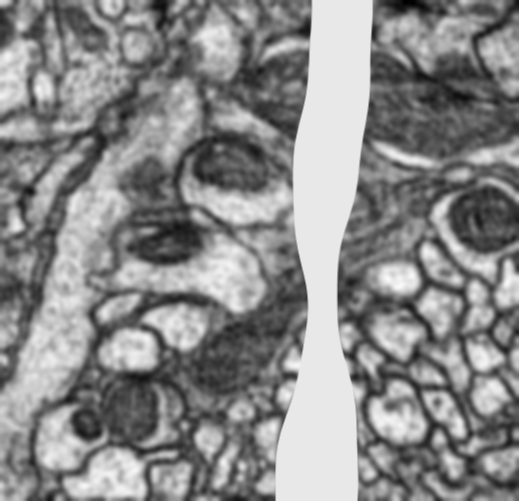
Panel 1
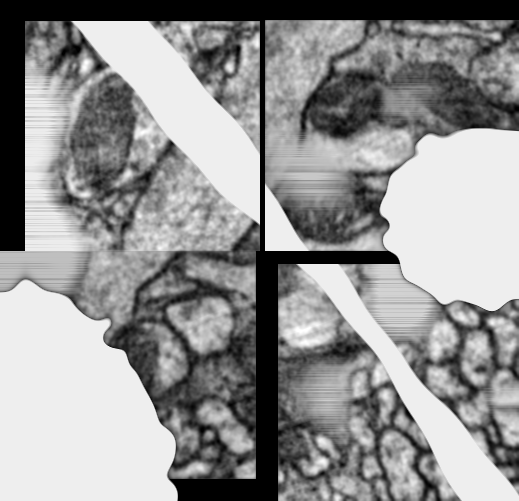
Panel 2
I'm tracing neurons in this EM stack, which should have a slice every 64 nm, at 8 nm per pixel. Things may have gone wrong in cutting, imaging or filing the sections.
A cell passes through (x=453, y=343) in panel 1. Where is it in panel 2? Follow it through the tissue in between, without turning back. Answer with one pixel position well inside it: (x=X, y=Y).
(x=476, y=414)

